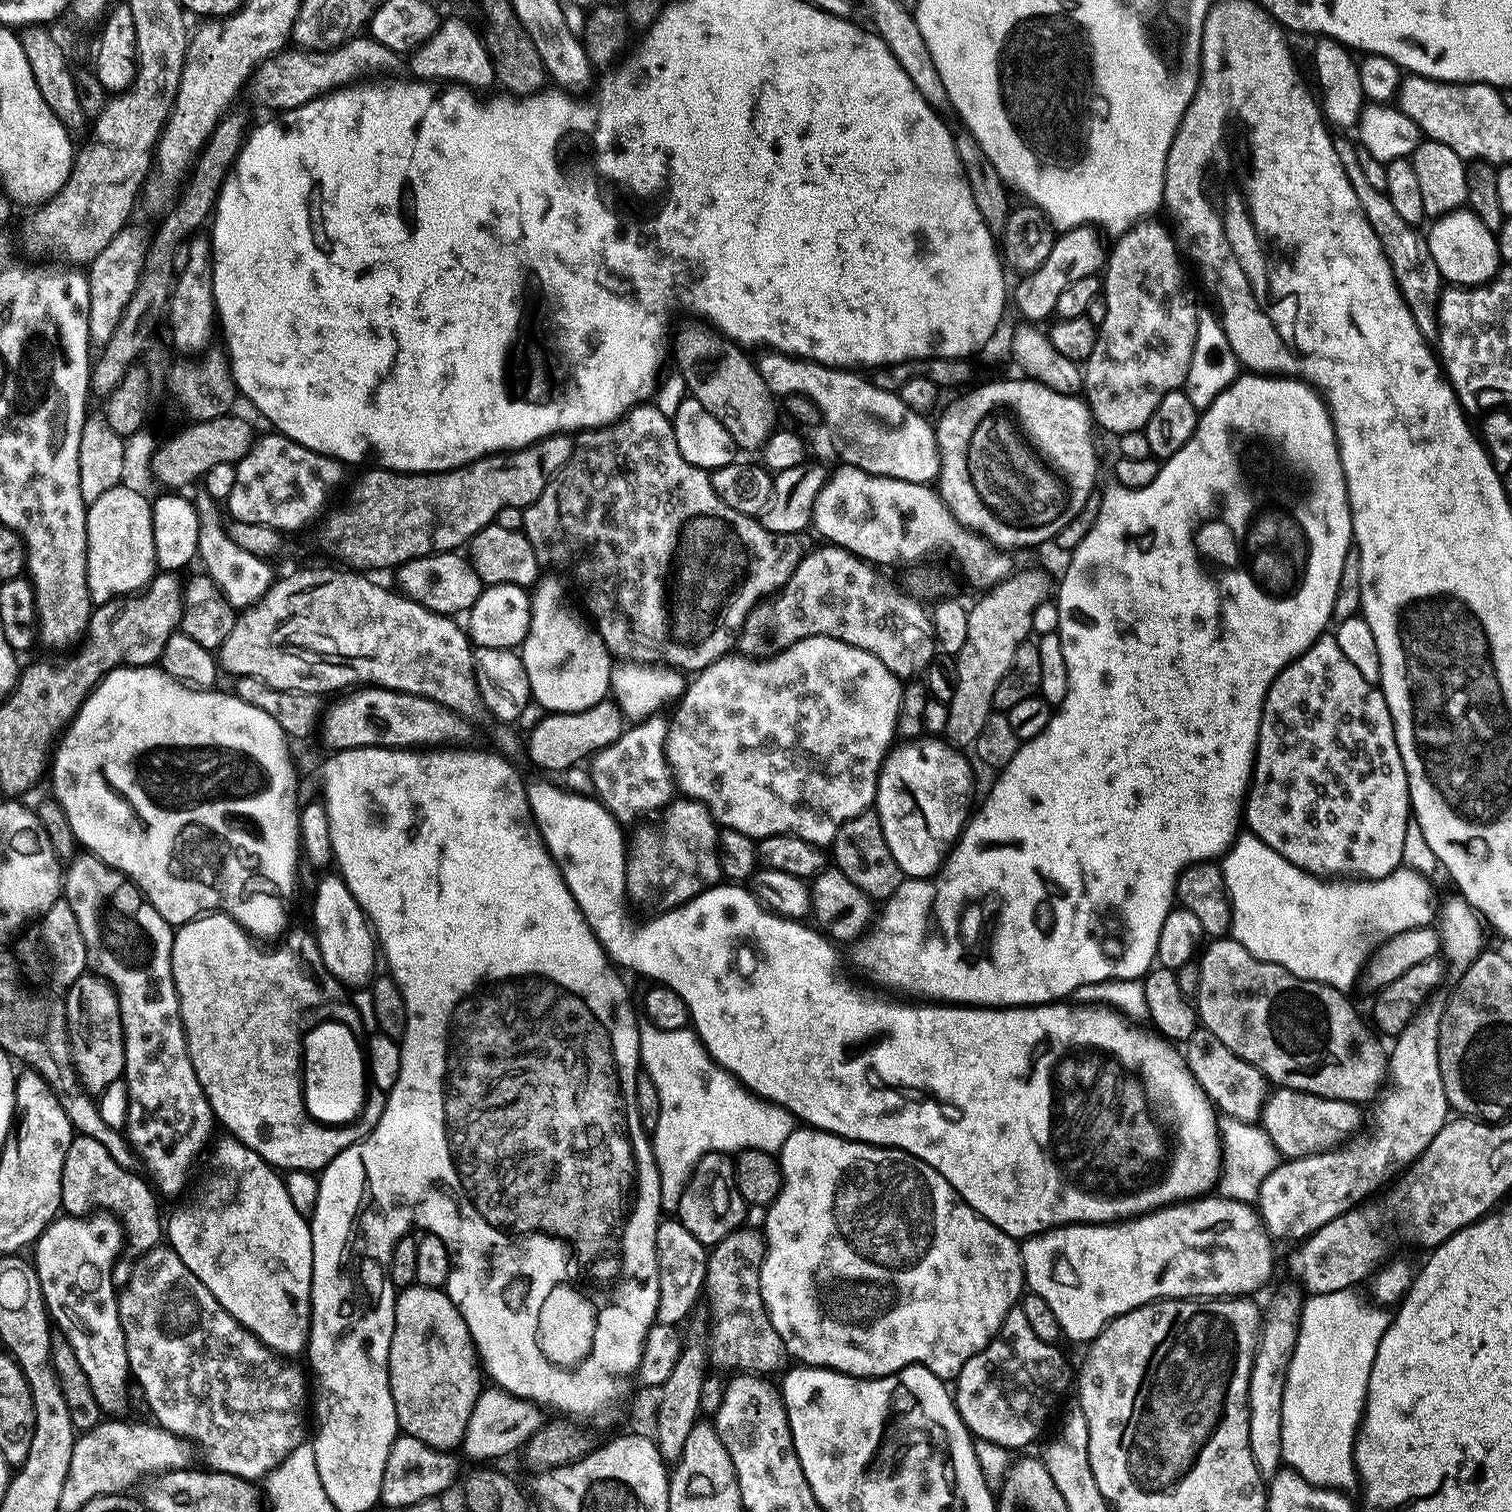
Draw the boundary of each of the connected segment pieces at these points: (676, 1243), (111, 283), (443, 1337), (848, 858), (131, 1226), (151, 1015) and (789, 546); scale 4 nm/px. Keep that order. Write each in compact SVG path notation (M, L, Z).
M661 1219L656 1235L656 1261L658 1262L658 1306L656 1307L656 1319L662 1324L683 1325L682 1322L692 1312L692 1307L696 1304L696 1299L701 1299L704 1290L704 1279L708 1269L709 1249L686 1226L682 1226L679 1219Z
M126 226L110 238L102 254L87 265L86 275L90 286L90 314L88 315L88 339L93 345L102 346L110 342L110 334L118 330L118 322L138 286L138 278L149 259L149 237L144 237L140 228Z
M415 1283L396 1297L394 1330L390 1338L390 1394L394 1394L394 1410L399 1431L426 1442L432 1448L456 1450L465 1443L472 1411L481 1403L480 1374L482 1360L475 1341L454 1302L444 1288L427 1288Z
M875 810L858 814L858 818L850 818L850 822L846 822L833 838L830 851L836 859L833 860L835 867L873 902L889 900L906 879L898 862L894 862L894 854L890 854L890 846L886 846L886 834L882 834L882 822Z
M79 1134L73 1135L70 1150L66 1150L66 1166L62 1166L61 1209L70 1216L85 1217L97 1210L115 1216L126 1237L123 1255L131 1258L143 1256L162 1240L162 1216L160 1220L157 1193L143 1175L136 1174L133 1169L123 1168L114 1162L114 1158L110 1158L110 1150L106 1150L102 1142L94 1142L94 1138Z
M76 854L68 865L62 876L63 899L67 900L70 910L74 910L74 918L78 918L78 930L82 930L82 942L86 942L89 969L111 984L120 1007L124 1031L122 1084L128 1087L126 1139L142 1168L144 1164L143 1171L155 1191L161 1197L176 1196L183 1190L196 1159L203 1154L204 1147L206 1152L213 1139L214 1117L210 1102L198 1082L198 1074L194 1074L180 1021L180 1003L172 977L174 928L166 922L166 918L162 918L162 914L158 914L158 910L154 910L151 902L127 876L106 866L106 862L96 856Z
M648 402L633 408L607 428L589 428L579 433L575 437L568 461L552 477L540 497L523 509L523 514L522 531L530 546L534 546L537 562L542 566L552 563L566 575L572 576L573 582L584 595L583 607L591 623L613 657L624 662L659 662L688 674L699 672L701 668L710 666L733 651L744 620L756 609L757 604L769 599L784 587L784 583L794 574L800 559L806 555L806 547L804 548L799 535L771 532L760 524L757 517L738 514L738 510L726 506L726 502L722 502L722 498L714 494L711 475L705 469L690 466L690 462L686 462L686 458L678 454L678 441L674 439L671 419Z

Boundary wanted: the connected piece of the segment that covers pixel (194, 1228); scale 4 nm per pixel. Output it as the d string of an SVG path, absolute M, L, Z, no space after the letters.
M217 1139L212 1152L212 1177L197 1200L184 1204L166 1220L166 1244L190 1266L192 1273L218 1298L243 1328L250 1330L274 1352L296 1358L308 1347L312 1326L312 1225L290 1202L284 1176L241 1140Z

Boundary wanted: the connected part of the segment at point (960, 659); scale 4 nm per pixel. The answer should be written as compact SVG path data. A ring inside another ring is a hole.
M1028 568L1025 572L1016 570L981 596L984 597L976 605L968 608L966 646L955 656L958 686L954 698L947 701L946 736L956 746L975 745L982 726L986 726L986 718L992 715L994 690L998 690L998 682L1002 682L1006 670L1010 670L1014 650L1029 639L1034 610L1043 600L1049 599L1048 576L1036 568Z

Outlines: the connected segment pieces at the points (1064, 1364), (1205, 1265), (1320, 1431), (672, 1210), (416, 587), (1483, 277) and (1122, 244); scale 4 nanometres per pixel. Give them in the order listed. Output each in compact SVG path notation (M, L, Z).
M1019 1306L1006 1314L993 1340L981 1352L974 1354L966 1366L962 1366L954 1381L956 1409L973 1437L990 1440L1009 1450L1024 1448L1031 1440L1039 1438L1048 1415L1055 1410L1060 1395L1068 1388L1068 1360L1058 1349L1056 1344L1042 1342L1042 1338L1034 1334L1030 1321Z
M1209 1194L1194 1200L1186 1200L1183 1204L1171 1204L1169 1208L1159 1208L1156 1212L1131 1220L1121 1220L1110 1224L1070 1224L1062 1228L1050 1228L1039 1236L1027 1237L1020 1244L1020 1257L1024 1267L1027 1291L1037 1292L1049 1304L1050 1310L1054 1310L1054 1318L1058 1318L1061 1333L1072 1340L1090 1342L1111 1320L1152 1300L1251 1297L1256 1294L1252 1292L1258 1291L1272 1276L1272 1247L1274 1247L1272 1235L1268 1232L1268 1227L1261 1219L1259 1211L1252 1204L1243 1204L1241 1200L1227 1200L1219 1194Z
M1349 1290L1347 1292L1335 1292L1334 1294L1309 1295L1304 1301L1304 1310L1300 1315L1300 1333L1296 1349L1290 1362L1290 1370L1286 1378L1286 1390L1282 1394L1282 1454L1283 1463L1292 1467L1295 1472L1300 1472L1306 1482L1310 1482L1316 1488L1331 1488L1334 1492L1352 1494L1358 1488L1358 1473L1356 1471L1356 1459L1354 1450L1356 1449L1356 1434L1360 1430L1360 1422L1364 1418L1364 1399L1368 1393L1368 1383L1370 1382L1370 1370L1374 1366L1374 1358L1378 1354L1378 1342L1382 1342L1382 1334L1386 1334L1390 1312L1384 1308L1379 1308L1376 1304L1371 1304L1368 1300L1363 1300L1359 1296L1359 1291Z
M647 1018L639 1021L640 1025L640 1063L645 1075L648 1075L650 1082L654 1082L654 1090L658 1090L658 1102L660 1103L660 1113L658 1114L658 1126L650 1134L652 1141L652 1153L658 1166L658 1178L660 1179L660 1206L665 1213L675 1214L678 1206L682 1202L682 1194L686 1190L688 1180L692 1177L692 1172L696 1169L696 1164L706 1154L711 1152L722 1152L725 1154L735 1154L743 1152L745 1148L762 1150L773 1154L779 1153L781 1146L790 1138L790 1134L798 1127L798 1121L791 1112L786 1111L780 1104L773 1104L770 1100L761 1100L753 1092L748 1091L740 1081L735 1080L728 1071L721 1066L717 1060L704 1049L702 1043L692 1030L665 1030L660 1027L659 1023L653 1022Z
M435 552L432 556L414 558L395 569L394 576L400 585L399 591L409 600L418 602L439 616L455 617L456 612L471 613L474 602L484 593L485 584L478 578L467 555L455 552Z
M1469 210L1448 212L1435 217L1431 224L1432 229L1426 232L1426 239L1441 281L1452 286L1484 286L1496 277L1502 267L1496 232L1487 229L1475 213Z
M1145 218L1133 224L1132 227L1115 237L1113 246L1106 256L1106 263L1102 269L1102 295L1106 302L1106 318L1098 325L1098 335L1094 342L1094 350L1090 358L1083 361L1083 389L1082 396L1088 408L1092 411L1092 418L1097 429L1105 428L1108 432L1113 432L1117 437L1127 432L1139 432L1150 422L1150 414L1158 410L1158 402L1166 398L1166 394L1181 391L1186 382L1186 374L1190 370L1190 358L1194 358L1194 342L1198 338L1198 326L1200 325L1201 313L1196 313L1196 296L1192 293L1192 288L1188 285L1188 280L1184 277L1184 268L1180 265L1181 249L1174 239L1173 233L1168 232L1156 221L1156 218Z

